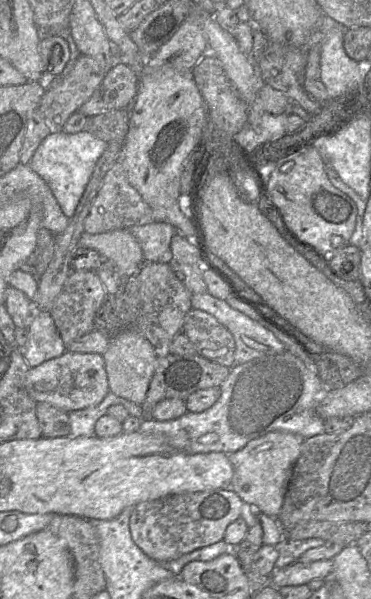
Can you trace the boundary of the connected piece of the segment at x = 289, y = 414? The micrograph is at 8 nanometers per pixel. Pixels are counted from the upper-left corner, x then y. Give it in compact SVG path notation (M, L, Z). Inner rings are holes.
M285 350L276 355L263 356L233 366L227 379L219 387L221 390L220 397L209 409L200 413L187 412L177 419L163 422L156 421L151 417L145 418L142 406L109 392L100 404L68 413L70 422L70 434L68 437L95 436L97 420L106 415L108 408L113 405L124 406L131 416L142 420L139 432L161 438L172 449L189 455L211 452L221 452L230 455L245 447L250 441L270 432L293 433L300 435L303 439L324 434L325 420L317 415L315 407L319 397L325 391L325 386L314 371L310 371L299 358L289 351Z

